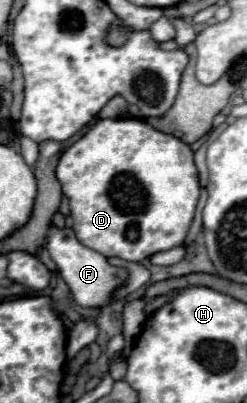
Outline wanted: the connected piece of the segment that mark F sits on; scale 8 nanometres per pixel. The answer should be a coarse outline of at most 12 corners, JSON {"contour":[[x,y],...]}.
{"contour":[[51,227],[47,251],[81,307],[107,305],[127,277],[73,229]]}

